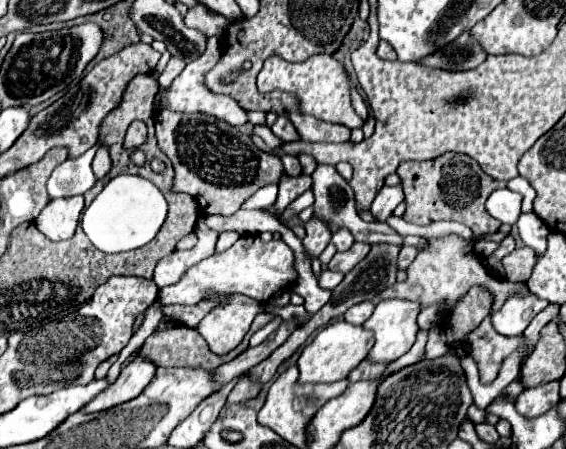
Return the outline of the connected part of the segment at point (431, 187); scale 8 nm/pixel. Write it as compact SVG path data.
M445 153L423 163L403 161L397 167L397 175L401 177L401 185L405 191L405 221L415 225L429 225L433 221L457 221L467 225L477 237L499 231L501 223L487 213L485 201L495 189L505 187L505 183L483 173L479 163L469 155Z

